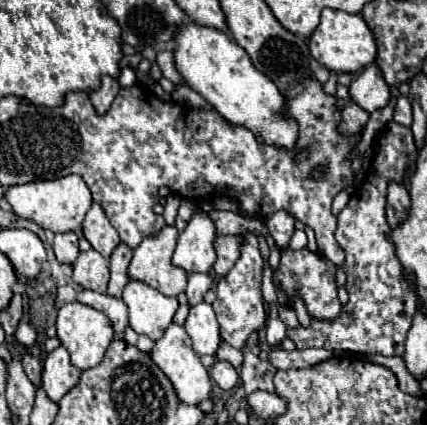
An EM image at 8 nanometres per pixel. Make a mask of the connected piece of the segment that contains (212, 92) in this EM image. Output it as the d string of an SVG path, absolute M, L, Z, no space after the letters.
M188 22L176 32L174 56L176 68L190 84L190 88L204 96L216 108L216 112L222 114L224 120L234 126L248 128L262 144L296 150L300 126L294 118L284 116L288 110L286 98L274 82L270 82L252 66L246 50L240 48L226 32Z

